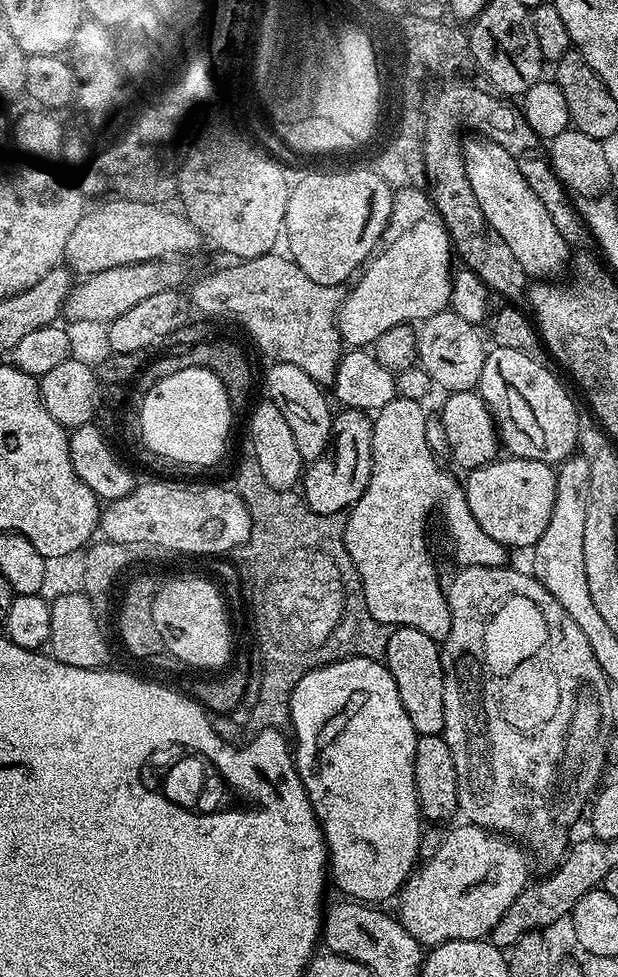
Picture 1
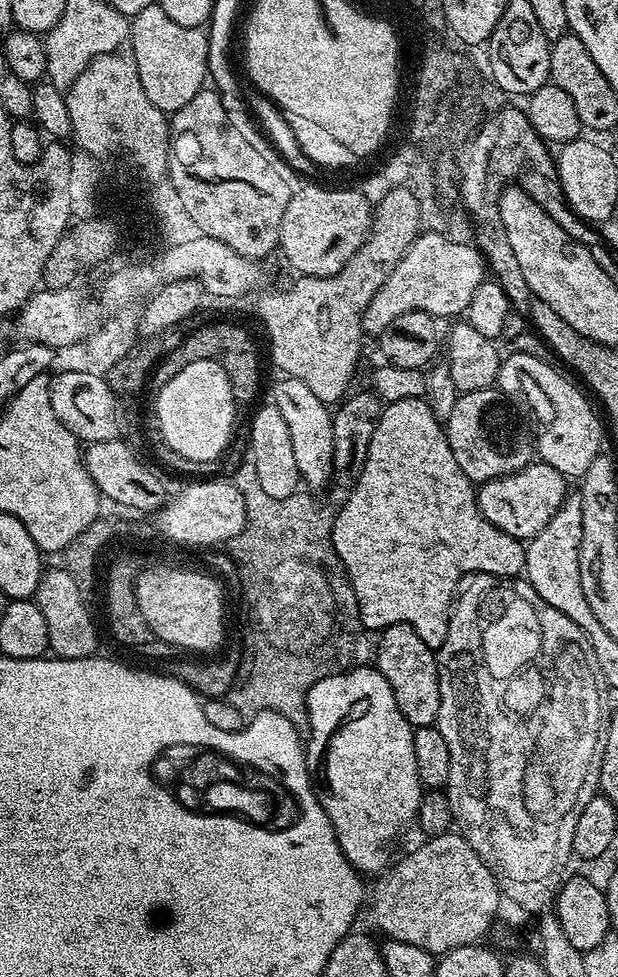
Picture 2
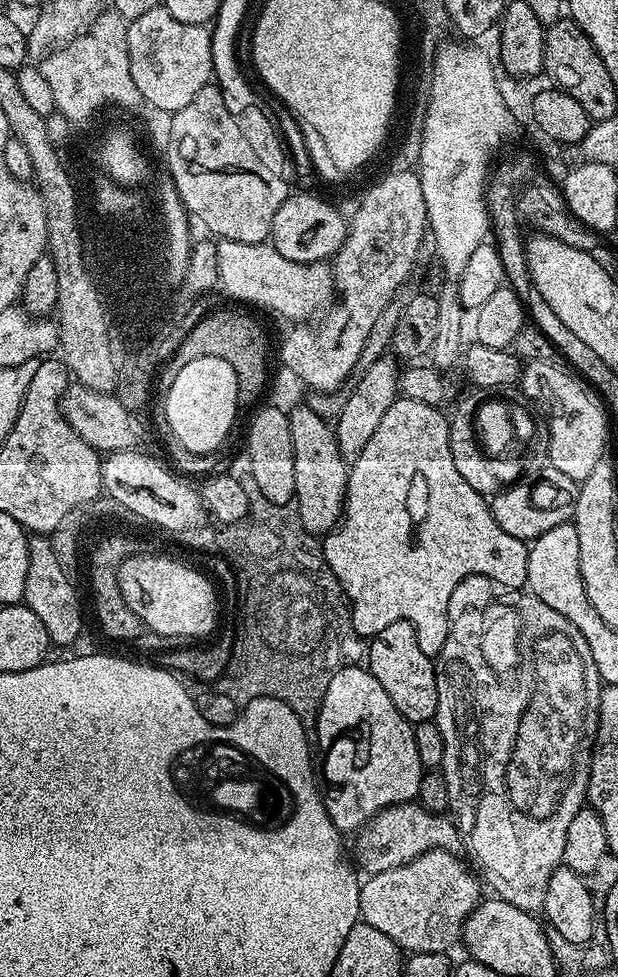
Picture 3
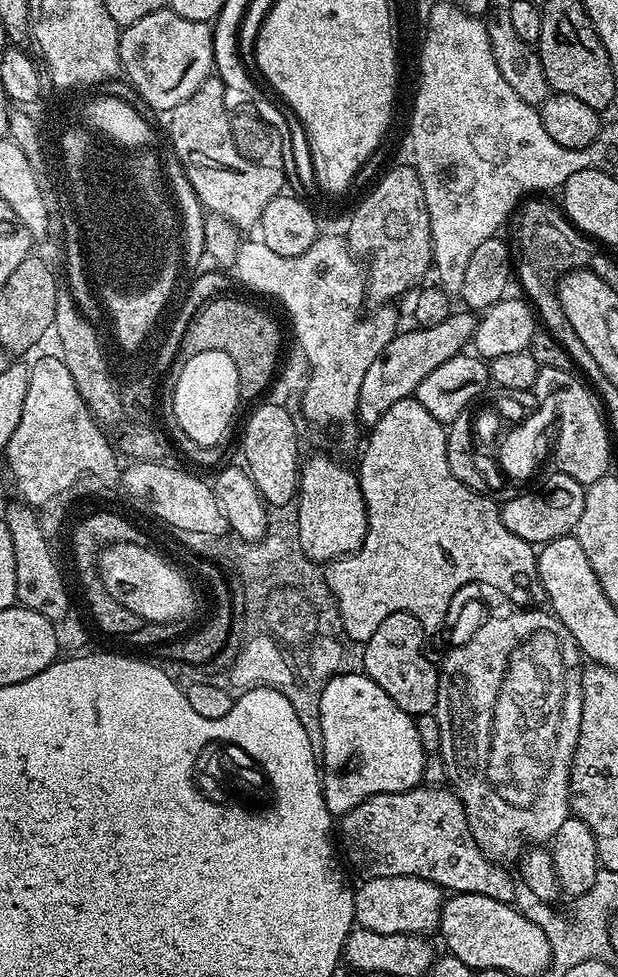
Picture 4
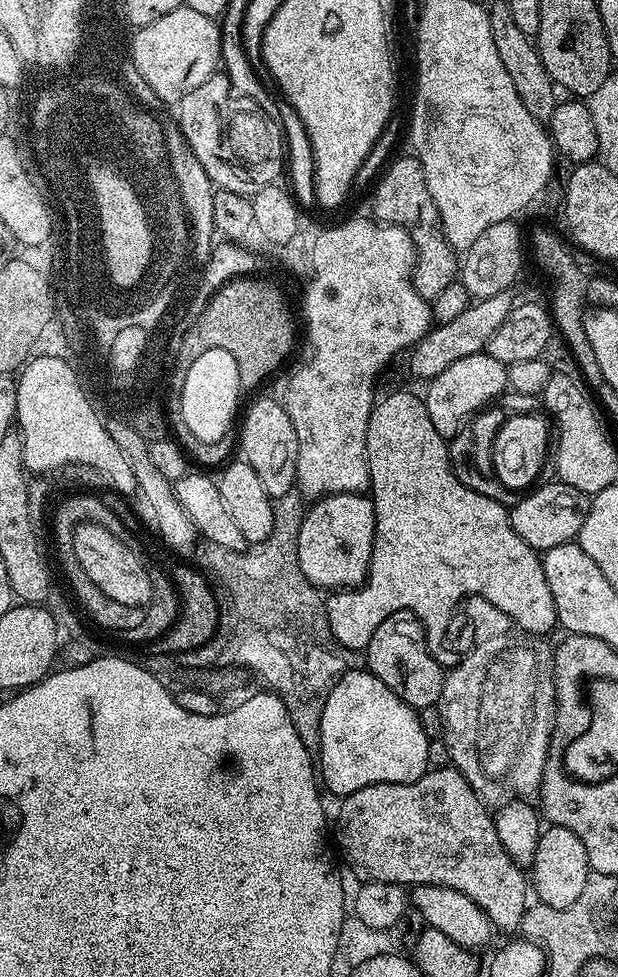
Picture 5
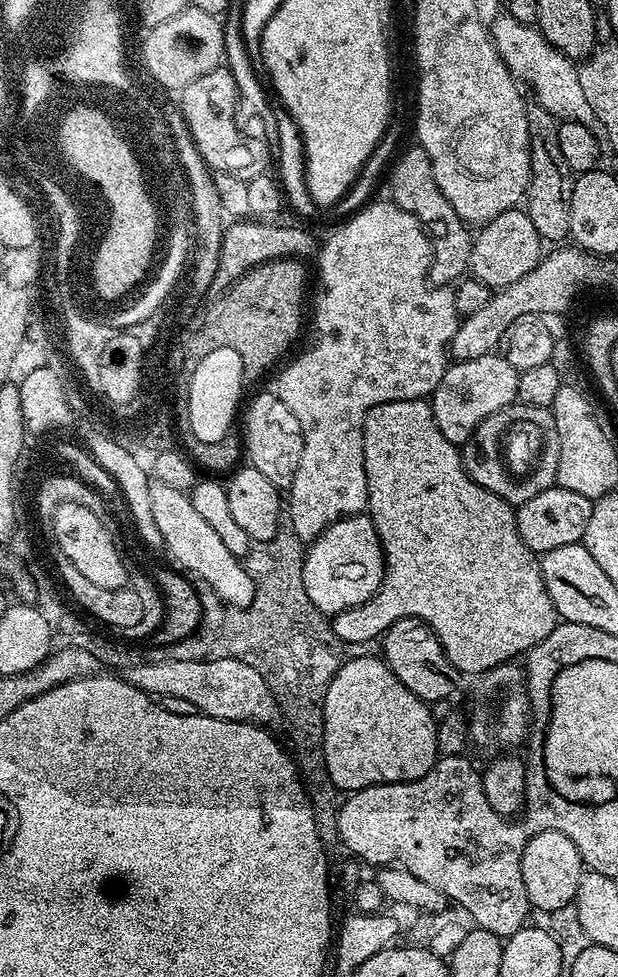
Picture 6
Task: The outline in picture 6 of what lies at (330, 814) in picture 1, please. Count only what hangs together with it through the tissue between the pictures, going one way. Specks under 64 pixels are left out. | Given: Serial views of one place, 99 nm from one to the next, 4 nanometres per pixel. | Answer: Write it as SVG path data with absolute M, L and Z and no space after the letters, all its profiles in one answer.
M379 655L356 656L353 660L351 658L345 659L326 690L326 702L324 703L324 757L326 758L326 770L337 788L348 794L363 788L369 788L371 784L397 784L403 780L417 780L425 776L436 765L438 759L436 726L430 718L428 704L419 700L410 690L406 690L406 686L402 686L402 682L398 682L396 675L389 670L388 665L384 663Z

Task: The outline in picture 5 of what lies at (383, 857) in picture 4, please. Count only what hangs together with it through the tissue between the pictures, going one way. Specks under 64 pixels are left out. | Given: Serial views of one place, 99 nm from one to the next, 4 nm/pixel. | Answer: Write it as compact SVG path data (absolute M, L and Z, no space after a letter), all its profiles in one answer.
M432 768L422 778L409 784L371 784L343 797L339 804L336 840L357 881L450 887L466 894L470 901L476 903L488 915L493 929L500 931L501 928L504 932L512 933L519 929L530 900L525 869L517 866L510 854L506 854L502 842L498 842L493 813L456 768Z

